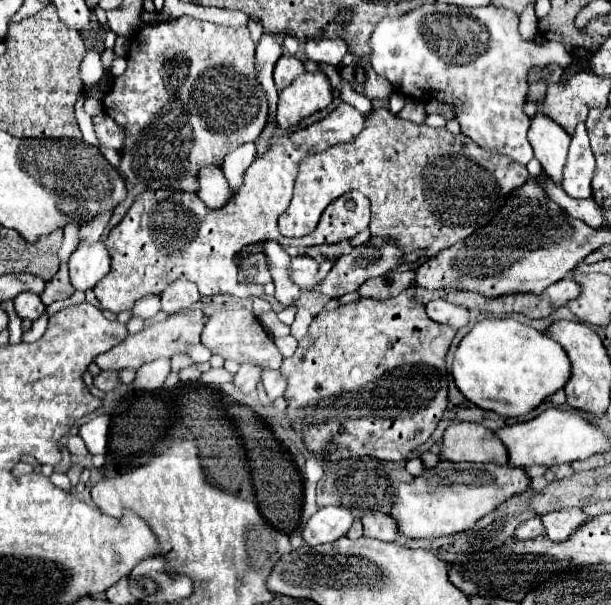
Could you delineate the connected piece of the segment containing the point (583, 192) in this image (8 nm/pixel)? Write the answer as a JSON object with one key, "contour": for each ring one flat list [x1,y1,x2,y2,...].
{"contour":[[577,124,575,134,571,136,571,146,565,162,565,174,561,188,571,198,591,198,591,176,595,170,595,158,589,148,589,138,585,124]]}

